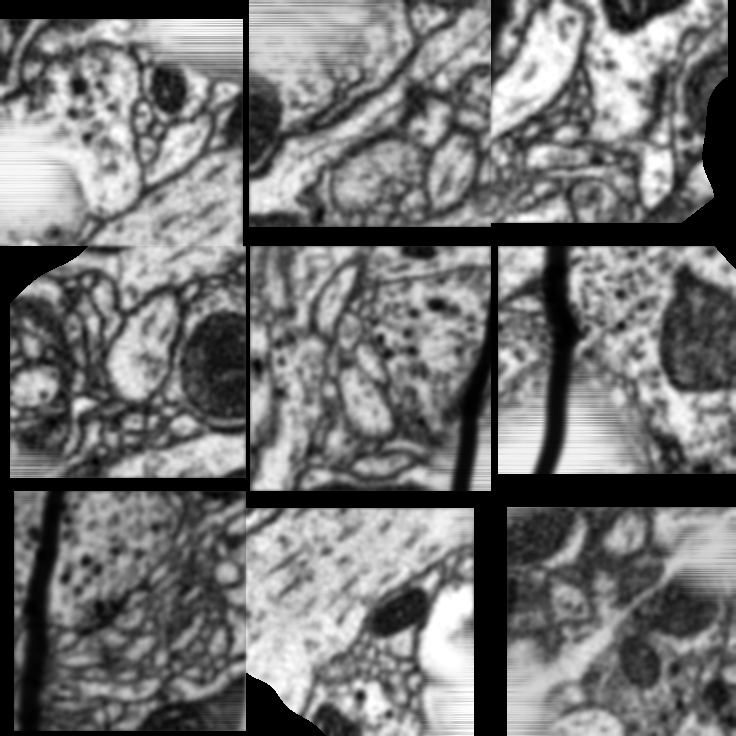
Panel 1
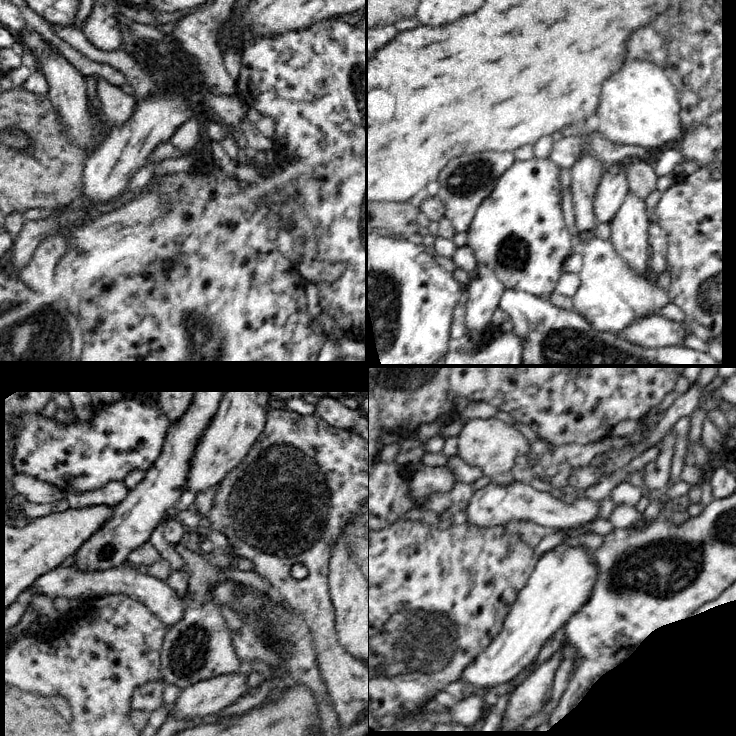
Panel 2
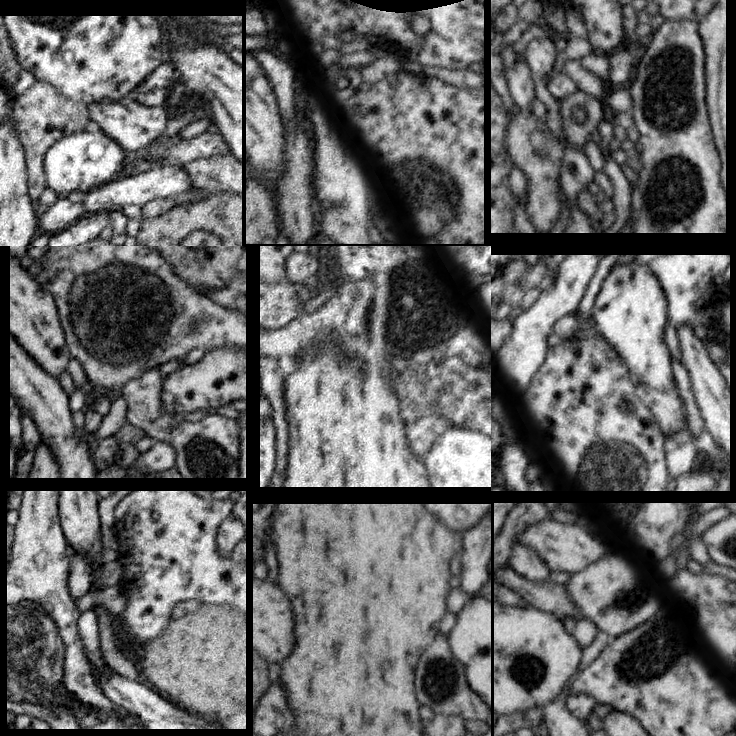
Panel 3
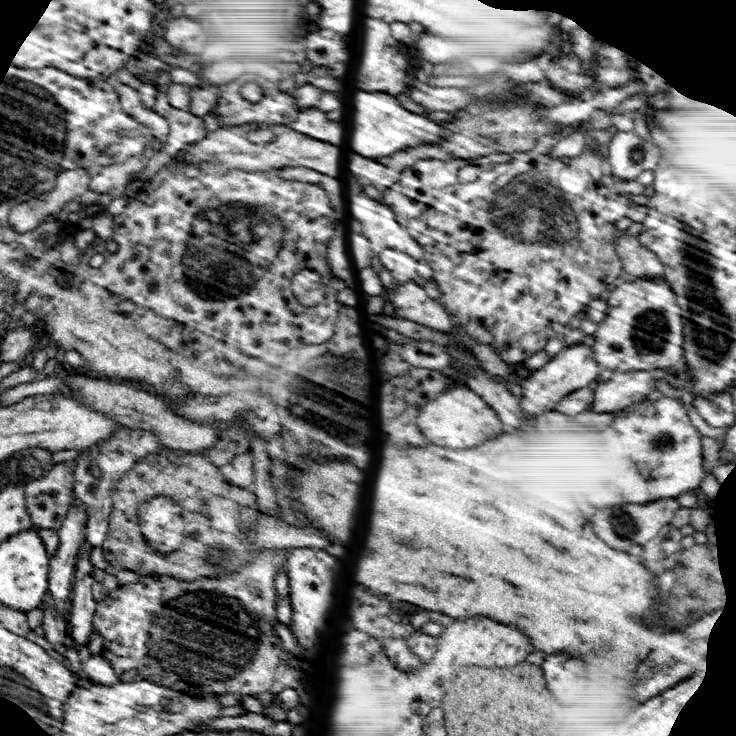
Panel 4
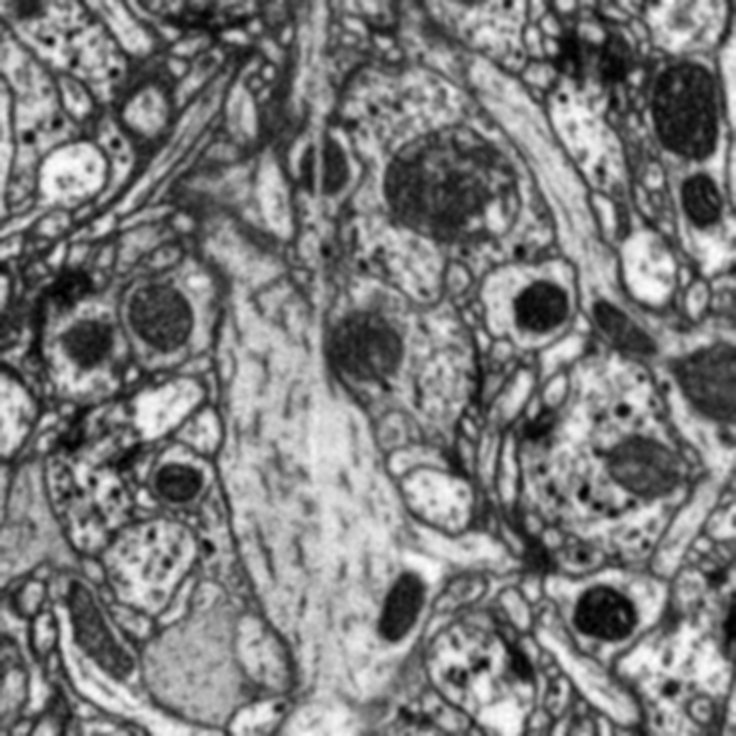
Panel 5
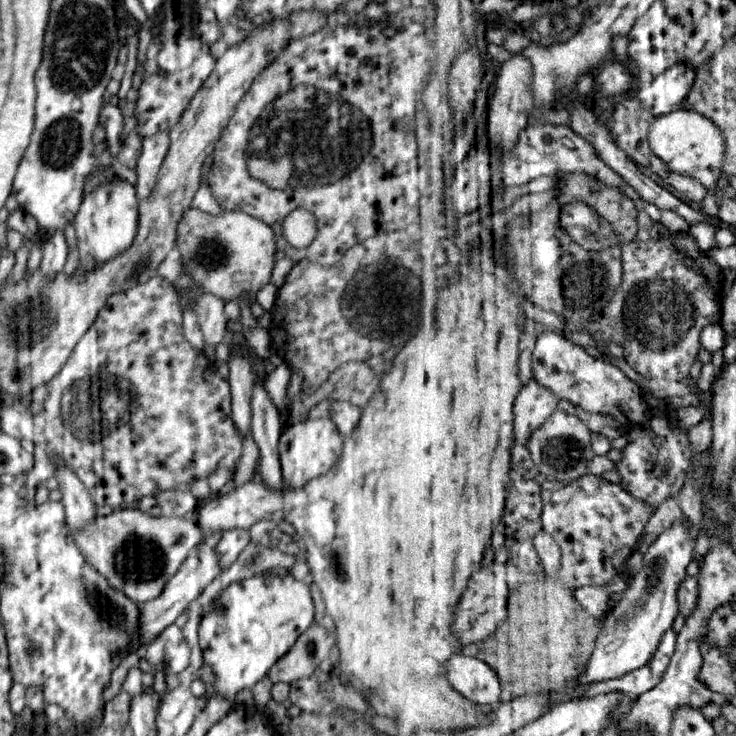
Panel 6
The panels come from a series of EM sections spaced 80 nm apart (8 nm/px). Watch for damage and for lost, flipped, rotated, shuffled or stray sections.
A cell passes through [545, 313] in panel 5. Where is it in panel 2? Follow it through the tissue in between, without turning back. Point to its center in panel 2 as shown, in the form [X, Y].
[492, 446]

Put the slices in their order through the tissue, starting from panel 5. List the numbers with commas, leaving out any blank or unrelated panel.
5, 6, 4, 3, 2, 1

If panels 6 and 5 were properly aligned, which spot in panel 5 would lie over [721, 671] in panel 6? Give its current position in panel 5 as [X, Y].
[8, 698]

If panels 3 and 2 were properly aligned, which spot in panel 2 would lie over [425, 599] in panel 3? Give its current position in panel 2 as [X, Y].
[533, 129]

